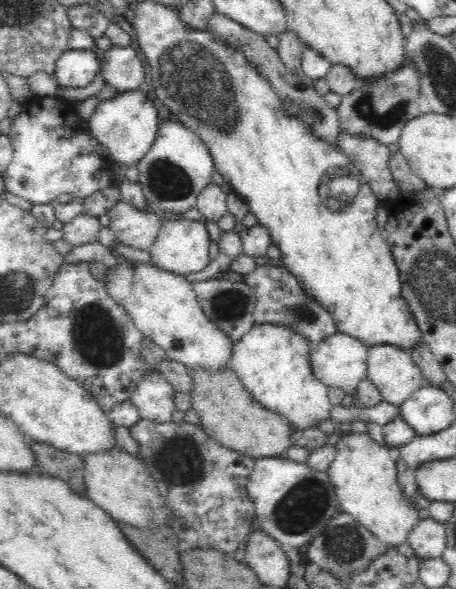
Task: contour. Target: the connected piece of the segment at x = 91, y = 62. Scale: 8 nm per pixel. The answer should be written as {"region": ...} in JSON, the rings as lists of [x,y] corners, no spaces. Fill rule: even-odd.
{"region":[[[73,49],[59,56],[52,76],[61,87],[85,87],[91,85],[97,72],[97,52]]]}

